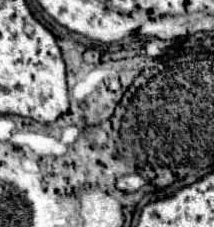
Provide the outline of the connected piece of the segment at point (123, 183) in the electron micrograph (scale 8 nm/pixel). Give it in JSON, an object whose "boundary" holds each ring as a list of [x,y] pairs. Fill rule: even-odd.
{"boundary":[[[126,174],[126,176],[120,176],[116,180],[116,188],[122,190],[122,192],[136,192],[140,190],[144,184],[148,184],[146,178],[142,178],[140,174]]]}

